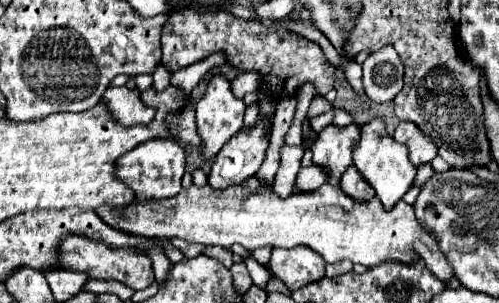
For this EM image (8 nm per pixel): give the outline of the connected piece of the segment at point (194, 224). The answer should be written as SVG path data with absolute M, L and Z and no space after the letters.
M251 177L243 185L233 185L225 191L213 191L209 185L191 185L189 189L179 191L175 197L133 203L123 211L117 207L97 207L97 215L119 231L143 237L179 237L189 243L219 245L225 249L239 243L249 251L265 245L305 245L317 251L327 263L347 259L369 269L385 261L399 261L405 265L423 261L425 267L445 285L455 279L455 271L449 267L449 261L445 259L437 239L433 239L429 229L417 221L411 205L399 201L391 211L385 211L377 197L365 203L353 201L341 191L341 187L333 185L321 185L313 193L293 193L291 197L281 199L271 189L263 187L261 191L261 181Z

